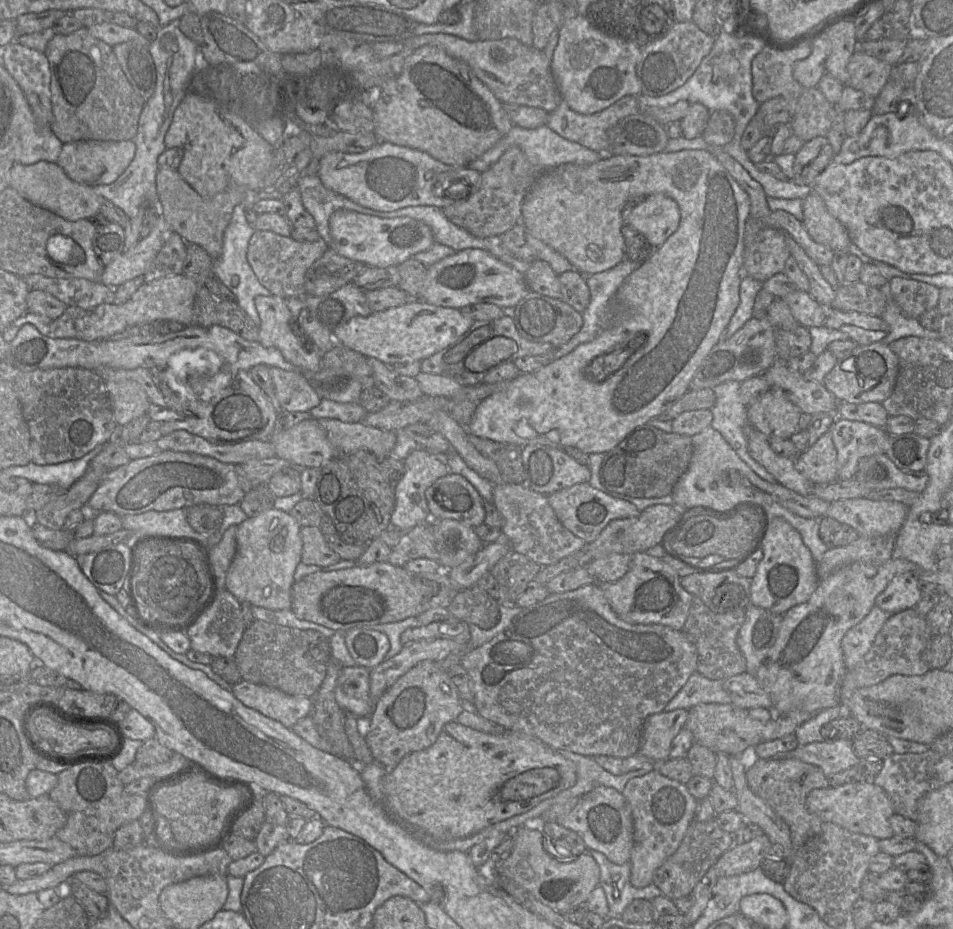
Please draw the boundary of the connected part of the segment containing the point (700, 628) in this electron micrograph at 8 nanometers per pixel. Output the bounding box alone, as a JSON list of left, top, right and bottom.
[682,597,746,681]

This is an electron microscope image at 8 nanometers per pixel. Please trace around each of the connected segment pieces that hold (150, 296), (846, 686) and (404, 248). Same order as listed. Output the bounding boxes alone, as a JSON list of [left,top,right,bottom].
[[76,274,199,341],[841,608,933,702],[329,209,435,267]]

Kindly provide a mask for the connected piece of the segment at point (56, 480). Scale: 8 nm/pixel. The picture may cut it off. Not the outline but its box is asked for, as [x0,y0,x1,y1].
[6,445,104,490]

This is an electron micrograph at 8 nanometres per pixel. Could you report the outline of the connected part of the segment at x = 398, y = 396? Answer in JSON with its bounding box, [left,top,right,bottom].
[367,357,424,401]

